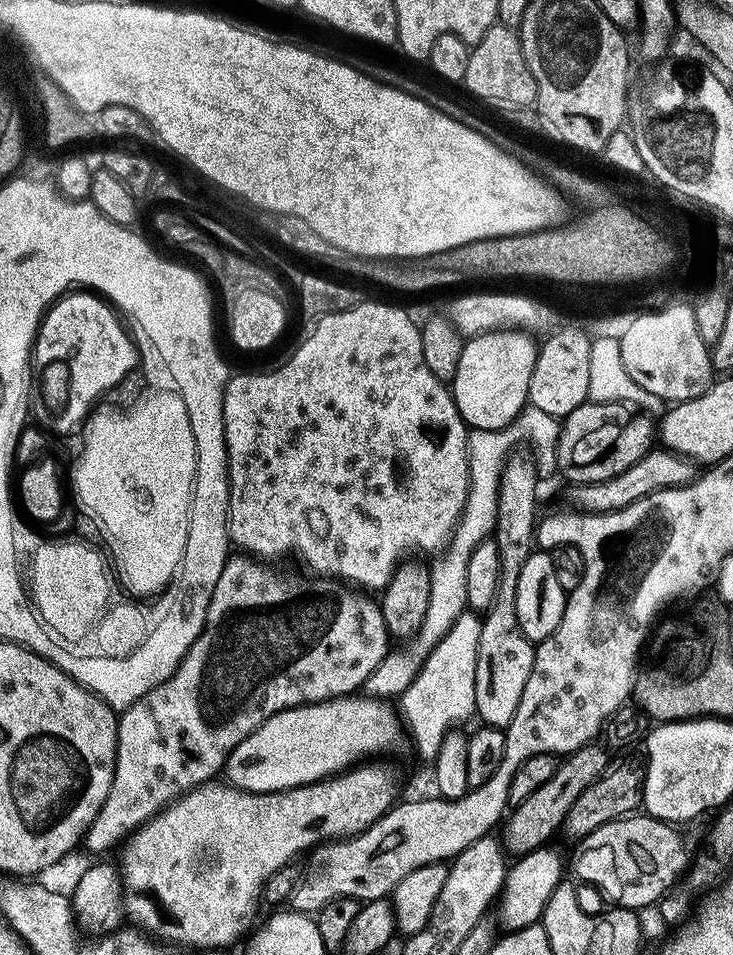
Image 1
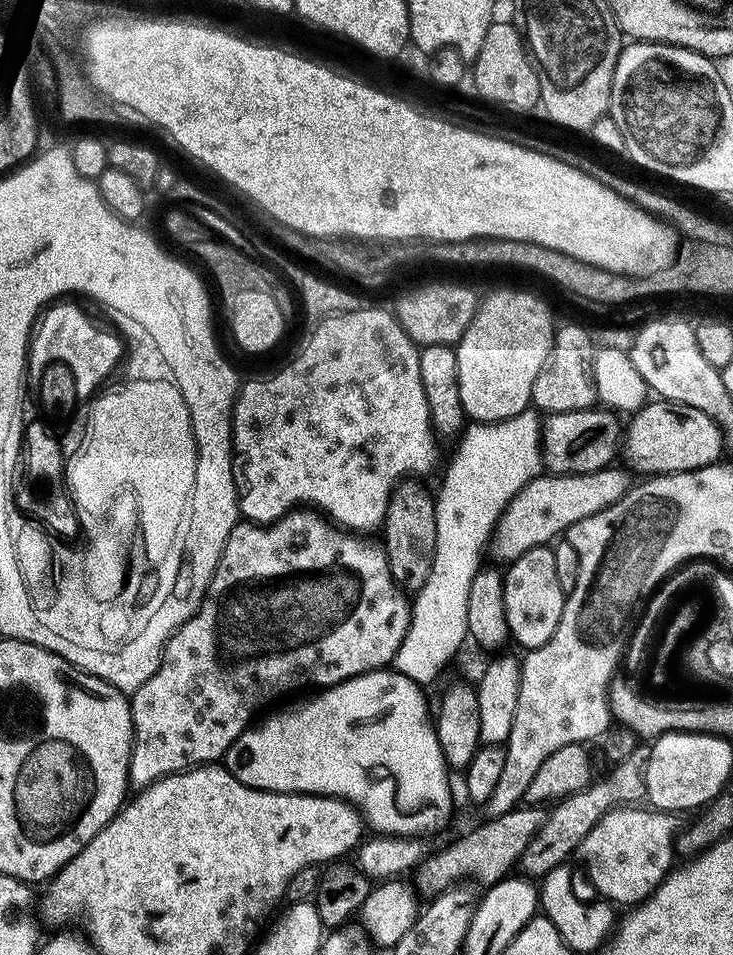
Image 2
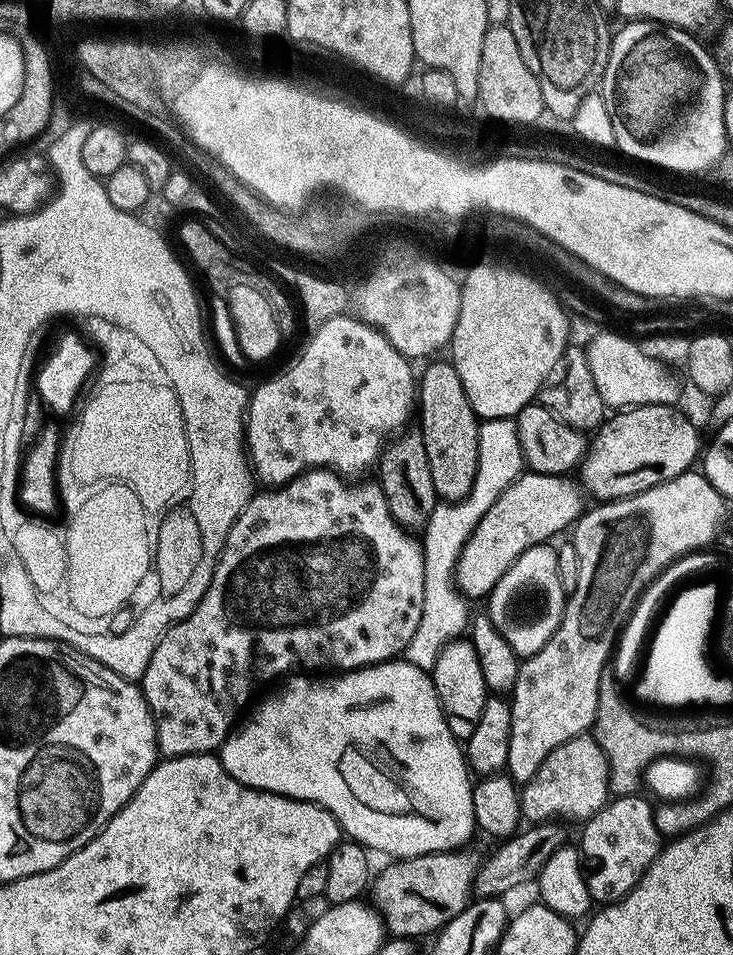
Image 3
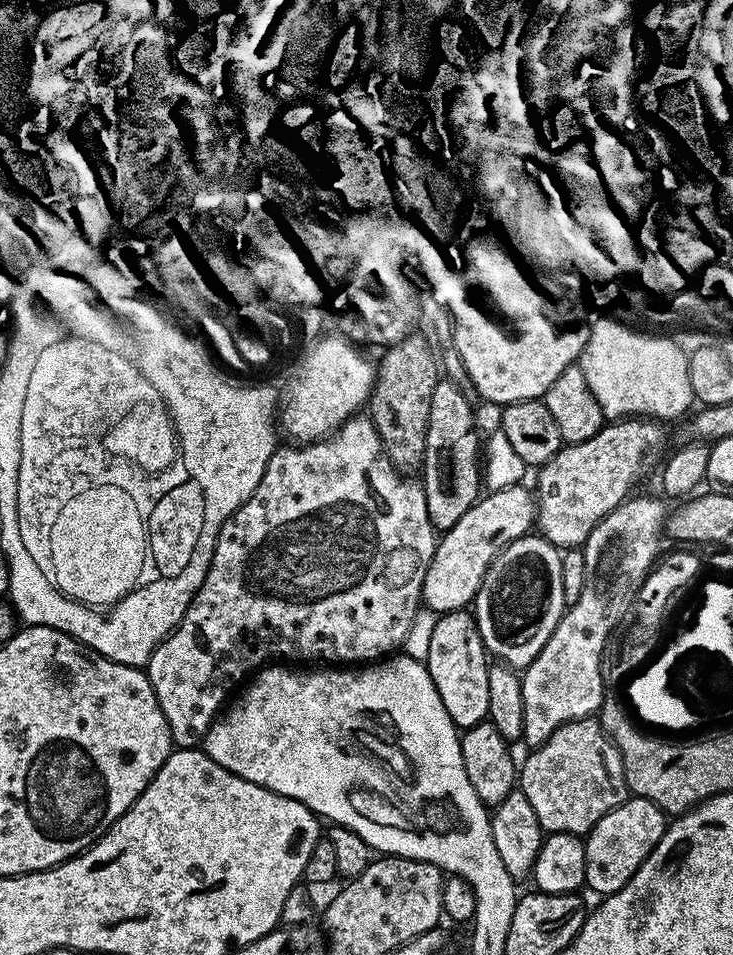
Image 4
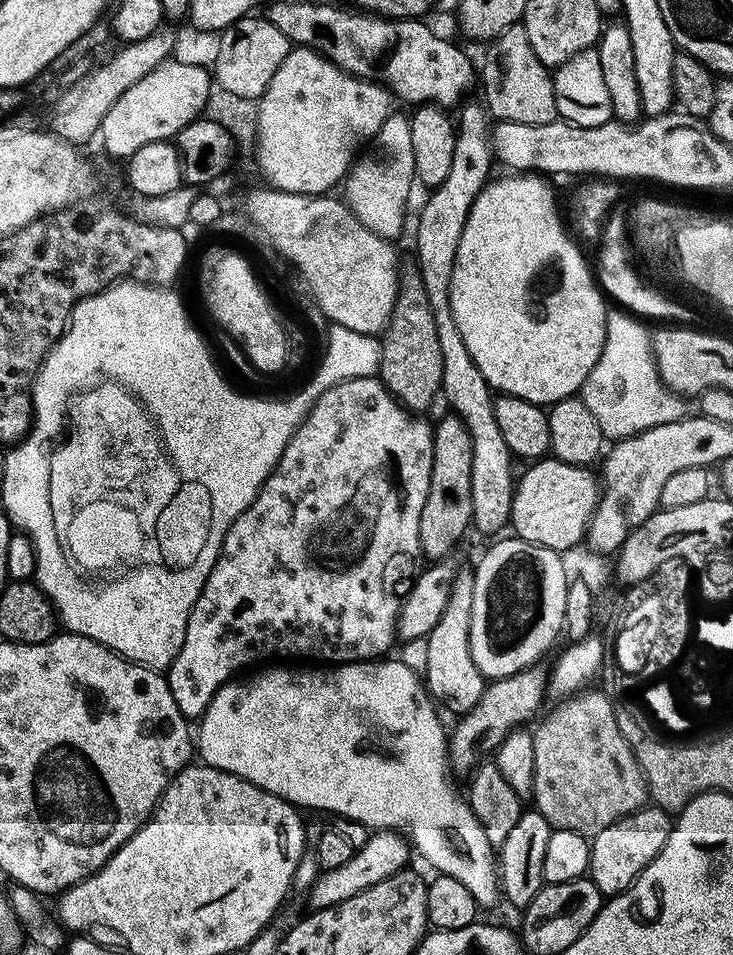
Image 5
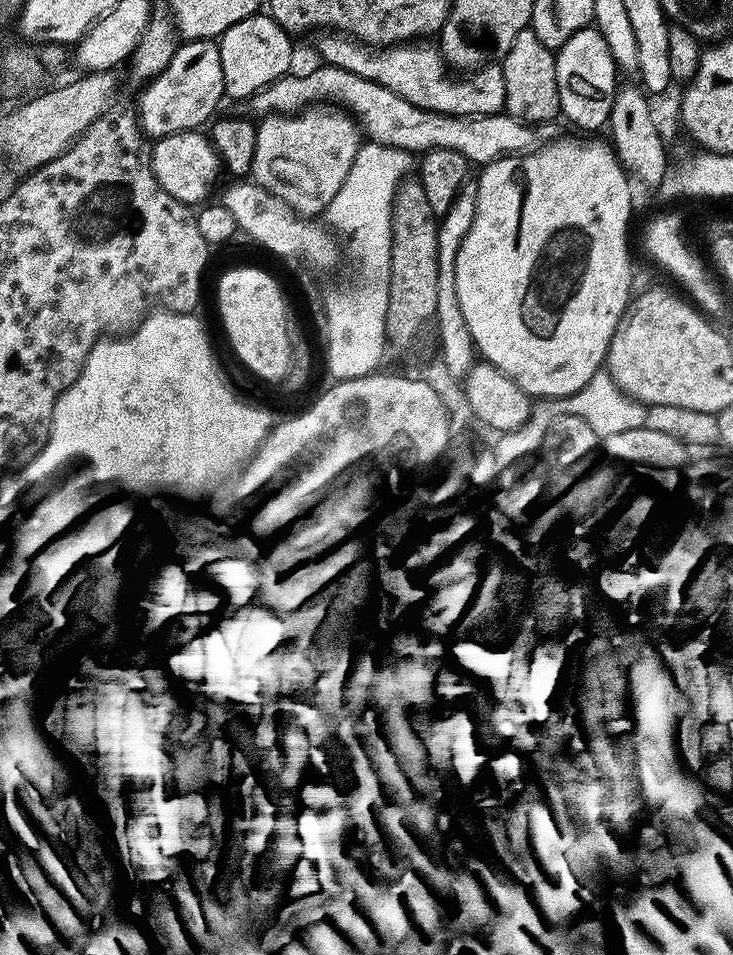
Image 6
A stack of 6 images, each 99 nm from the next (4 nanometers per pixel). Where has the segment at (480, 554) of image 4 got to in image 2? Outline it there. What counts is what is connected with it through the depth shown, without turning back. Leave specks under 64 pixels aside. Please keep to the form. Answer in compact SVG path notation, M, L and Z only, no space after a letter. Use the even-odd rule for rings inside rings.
M609 466L599 472L586 474L541 474L522 486L505 506L500 520L492 531L490 554L496 560L513 562L534 547L551 545L561 534L567 533L574 522L590 518L606 506L618 502L630 487L629 473L623 467Z

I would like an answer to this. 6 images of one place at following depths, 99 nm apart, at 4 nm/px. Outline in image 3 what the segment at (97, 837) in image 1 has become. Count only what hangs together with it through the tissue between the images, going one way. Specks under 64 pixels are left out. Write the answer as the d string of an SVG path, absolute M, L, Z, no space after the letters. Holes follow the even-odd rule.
M310 468L307 472L296 476L292 480L279 486L269 487L267 490L257 491L249 500L248 505L243 508L238 514L238 518L234 522L234 526L230 526L230 534L226 538L224 548L220 551L220 559L216 562L216 569L213 570L213 576L210 578L209 588L202 594L202 598L197 602L196 608L184 620L172 624L162 634L162 638L158 642L158 646L154 650L153 656L150 658L150 666L146 666L146 674L142 681L142 691L146 702L150 706L153 718L156 719L156 747L161 757L167 758L169 756L193 756L199 752L206 752L209 754L215 753L224 745L224 740L228 737L228 733L232 731L234 725L237 723L236 715L239 714L240 708L247 709L249 707L248 699L256 692L256 680L260 684L264 684L267 680L272 680L275 676L279 678L287 677L289 674L299 673L301 670L312 670L308 668L328 668L324 670L355 670L358 668L367 668L370 664L382 664L386 660L395 660L405 651L407 644L411 638L414 637L414 632L418 628L418 624L422 619L423 606L423 564L424 564L424 550L419 539L416 540L411 531L405 530L401 524L396 521L390 514L390 506L388 500L384 496L384 492L380 489L379 483L372 482L372 484L360 484L357 488L347 488L345 477L326 468Z

